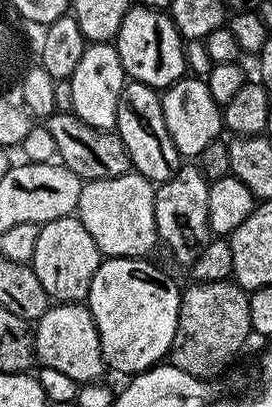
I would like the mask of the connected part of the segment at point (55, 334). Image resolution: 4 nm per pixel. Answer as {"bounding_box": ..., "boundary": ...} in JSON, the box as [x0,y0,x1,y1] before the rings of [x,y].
{"bounding_box":[34,302,105,384],"boundary":[[[74,302],[48,305],[47,310],[34,323],[35,352],[43,366],[57,368],[57,372],[65,372],[80,384],[97,382],[104,377],[105,355],[99,339],[99,329],[90,309],[86,305]]]}

